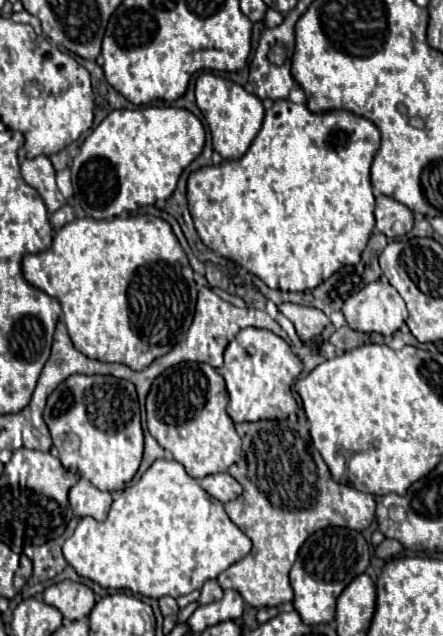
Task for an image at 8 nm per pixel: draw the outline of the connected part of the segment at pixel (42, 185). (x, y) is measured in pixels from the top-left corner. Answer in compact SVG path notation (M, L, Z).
M35 157L35 159L27 159L21 163L21 173L23 179L39 191L41 199L45 201L49 213L61 209L65 205L63 195L59 193L57 185L55 185L55 169L53 163L47 157Z

